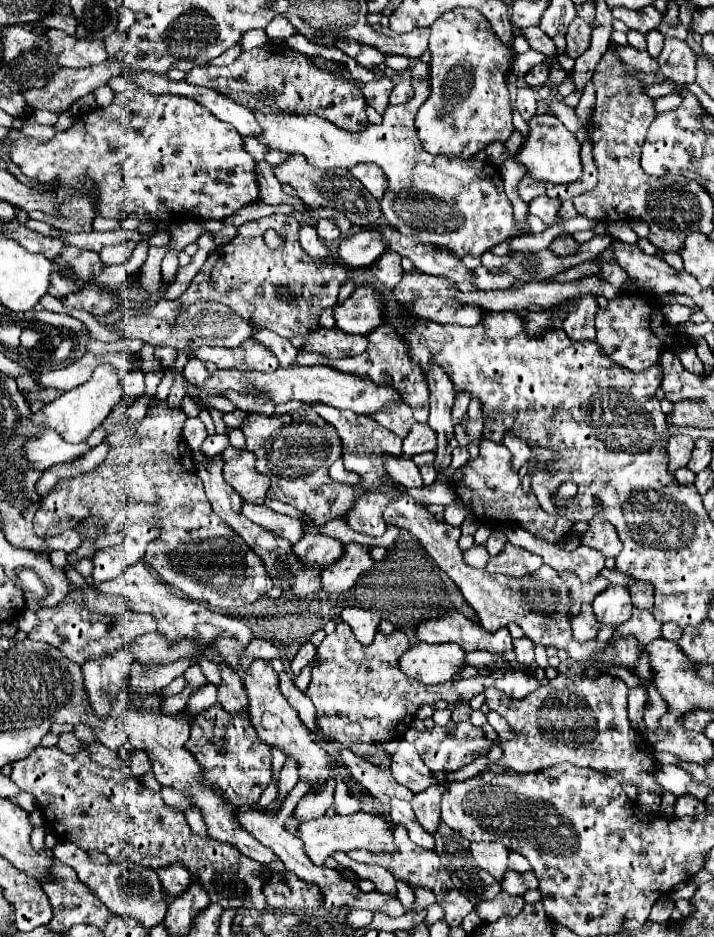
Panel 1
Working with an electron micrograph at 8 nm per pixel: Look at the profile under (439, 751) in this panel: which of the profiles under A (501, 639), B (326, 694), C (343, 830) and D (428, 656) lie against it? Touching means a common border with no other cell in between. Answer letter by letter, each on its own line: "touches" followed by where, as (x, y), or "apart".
A: apart
B: touches (405, 733)
C: apart
D: apart

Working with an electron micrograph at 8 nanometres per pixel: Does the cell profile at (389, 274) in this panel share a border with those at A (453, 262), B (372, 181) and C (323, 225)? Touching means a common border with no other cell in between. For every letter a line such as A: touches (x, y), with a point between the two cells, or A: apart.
A: touches (395, 251)
B: apart
C: apart

